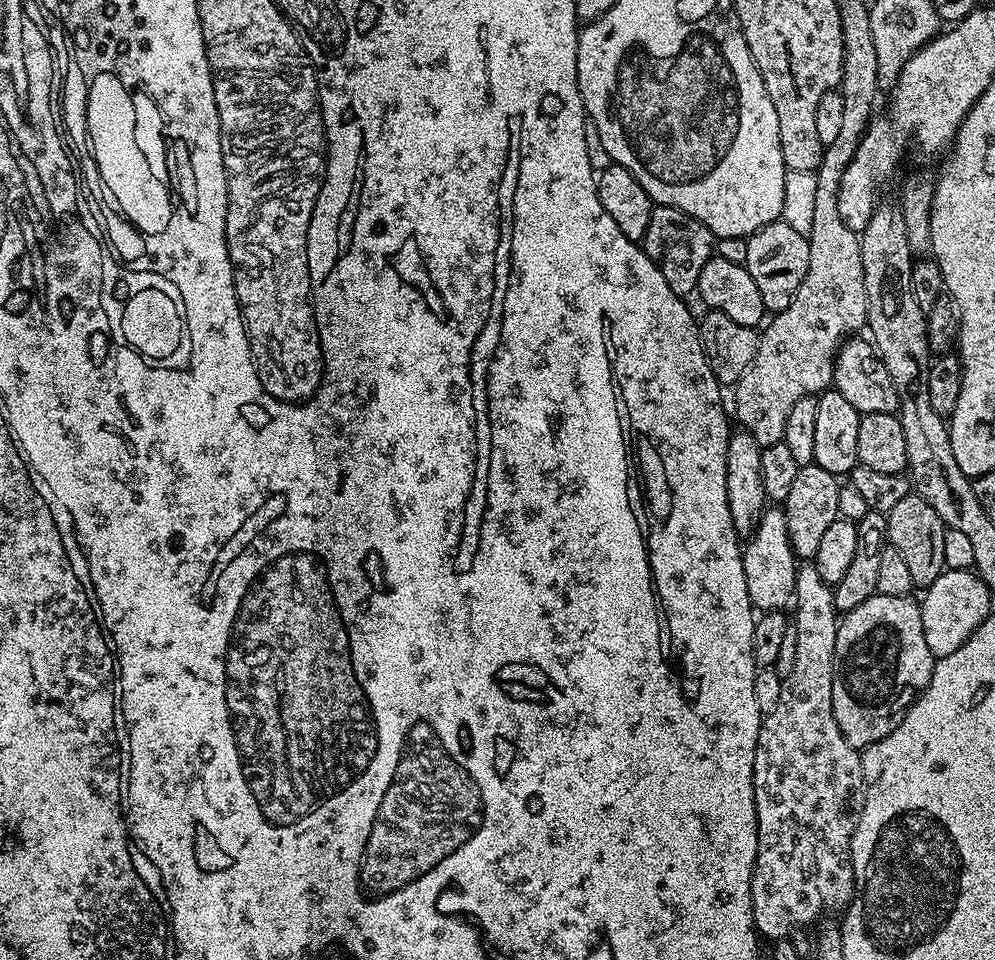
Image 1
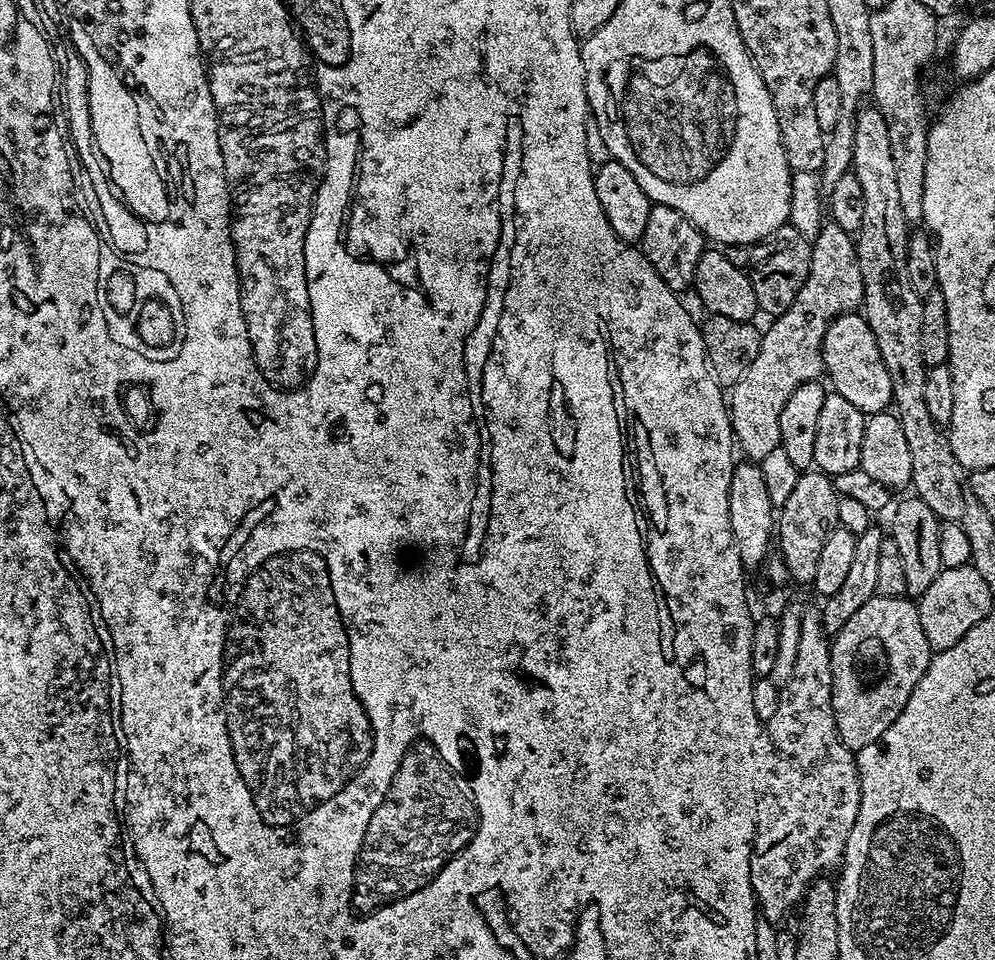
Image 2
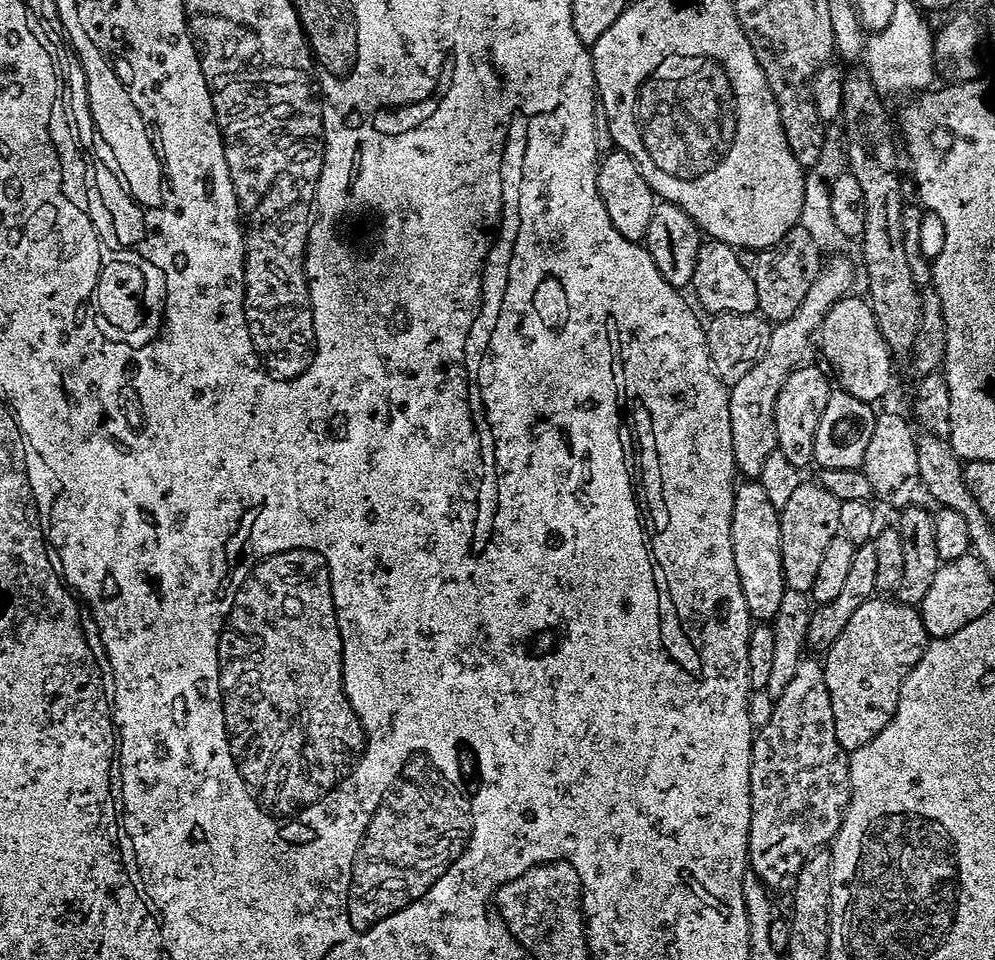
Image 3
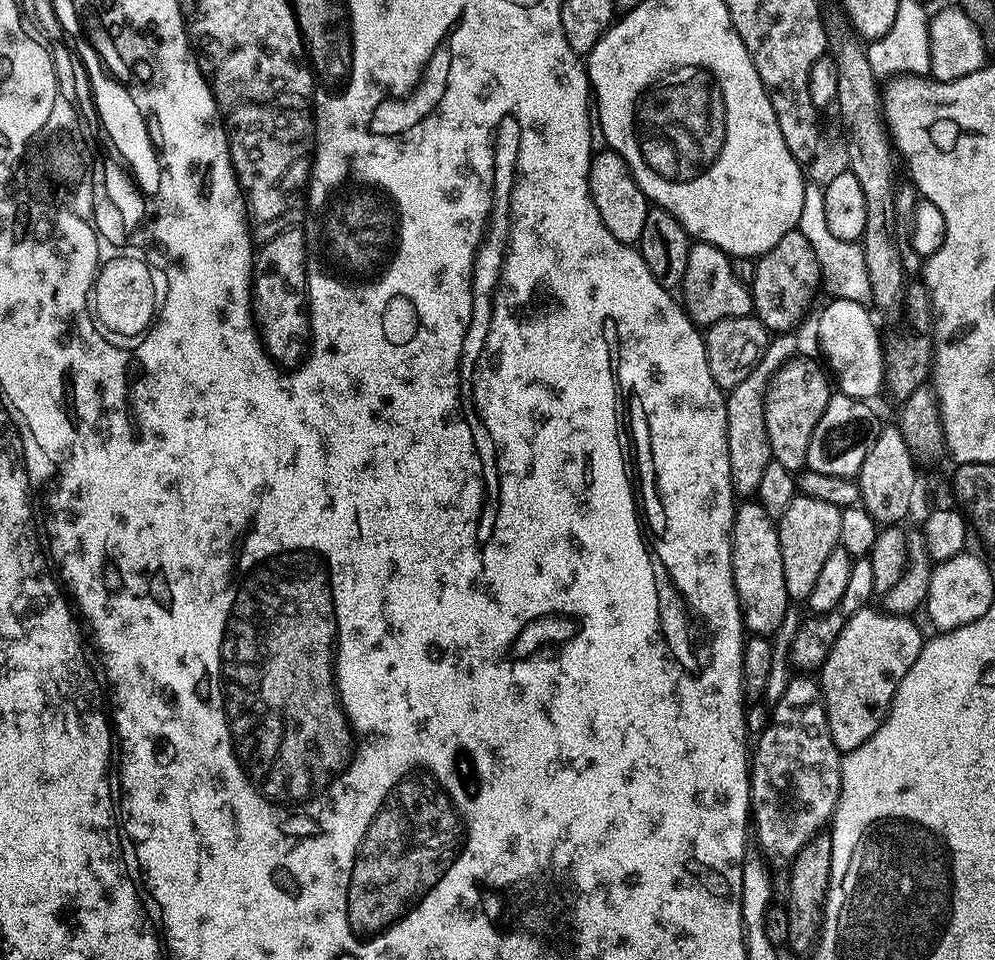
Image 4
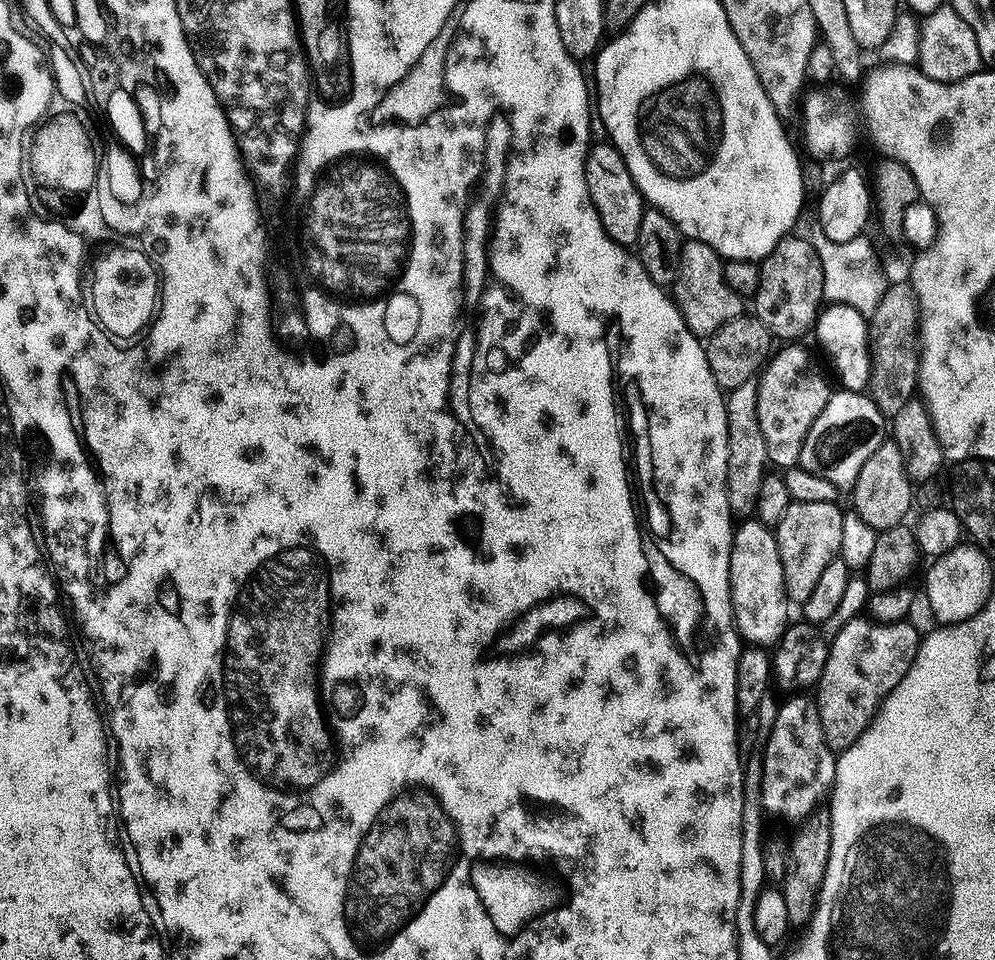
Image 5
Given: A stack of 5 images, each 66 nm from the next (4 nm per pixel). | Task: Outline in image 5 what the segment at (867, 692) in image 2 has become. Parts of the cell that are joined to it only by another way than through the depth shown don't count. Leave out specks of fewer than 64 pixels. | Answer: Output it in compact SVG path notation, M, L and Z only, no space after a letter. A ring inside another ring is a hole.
M867 618L846 621L840 633L831 637L826 666L814 689L814 699L820 711L824 741L833 750L848 748L868 729L881 700L892 693L906 670L910 670L921 639L912 622L877 624Z

